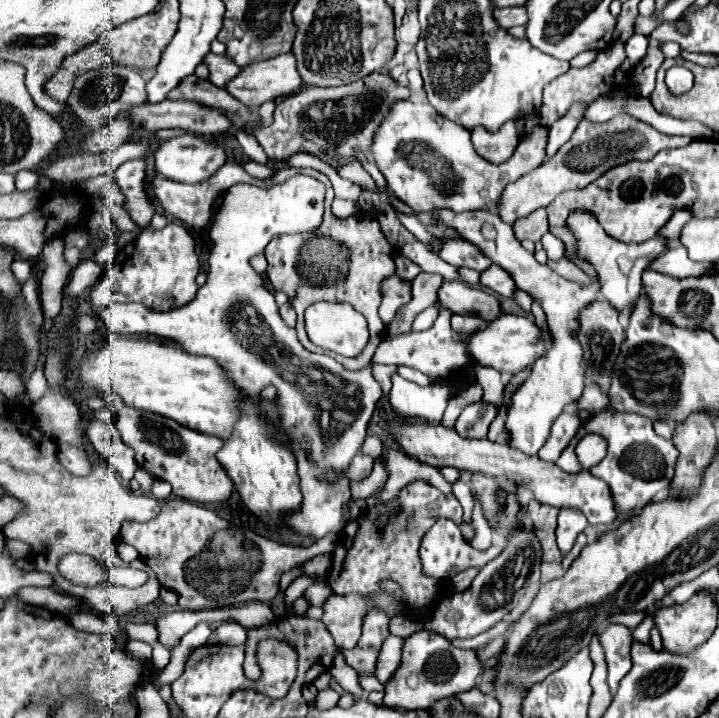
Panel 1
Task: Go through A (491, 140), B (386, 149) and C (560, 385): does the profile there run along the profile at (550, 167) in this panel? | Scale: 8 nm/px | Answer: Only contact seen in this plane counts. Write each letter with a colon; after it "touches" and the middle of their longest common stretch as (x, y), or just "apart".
A: apart
B: touches (515, 180)
C: touches (503, 218)

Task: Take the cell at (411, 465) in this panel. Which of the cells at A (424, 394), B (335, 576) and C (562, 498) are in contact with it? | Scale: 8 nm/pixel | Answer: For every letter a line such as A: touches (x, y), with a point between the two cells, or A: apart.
A: apart
B: touches (424, 482)
C: touches (419, 460)

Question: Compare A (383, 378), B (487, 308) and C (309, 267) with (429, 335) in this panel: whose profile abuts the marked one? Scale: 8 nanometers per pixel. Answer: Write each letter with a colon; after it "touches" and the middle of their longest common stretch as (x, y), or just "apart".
A: touches (385, 363)
B: touches (448, 309)
C: touches (379, 344)

